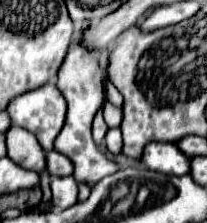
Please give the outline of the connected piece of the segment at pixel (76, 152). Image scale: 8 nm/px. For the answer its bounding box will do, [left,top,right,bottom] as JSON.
[55,21,119,187]

